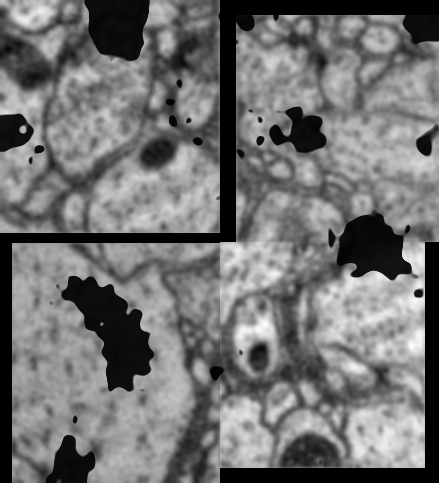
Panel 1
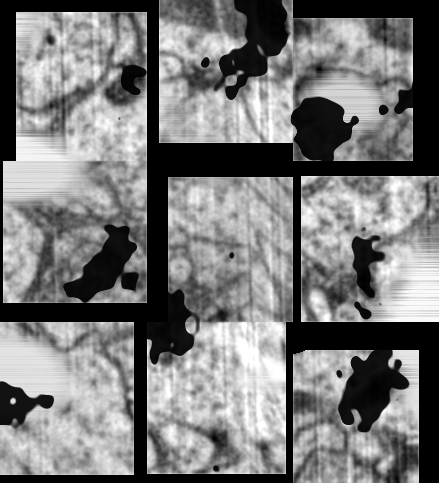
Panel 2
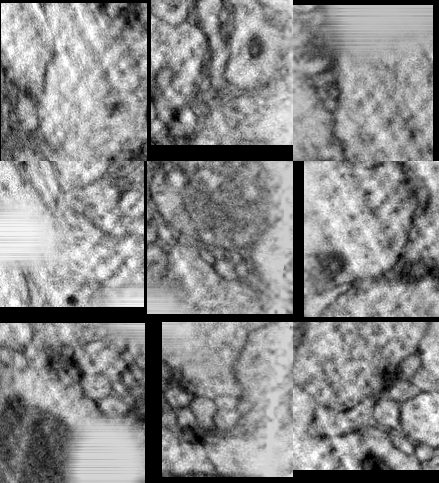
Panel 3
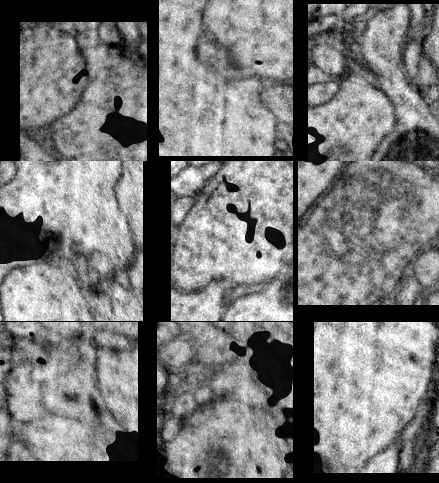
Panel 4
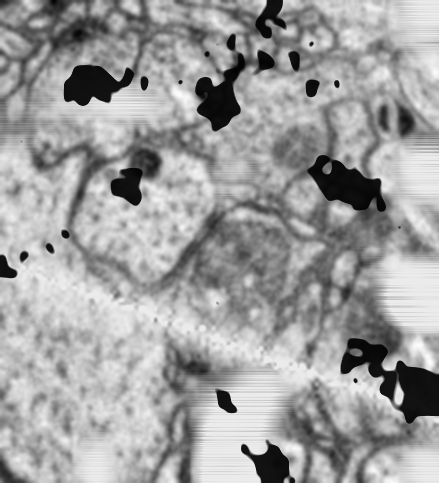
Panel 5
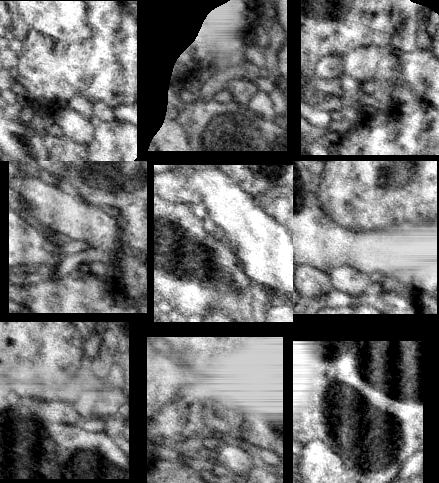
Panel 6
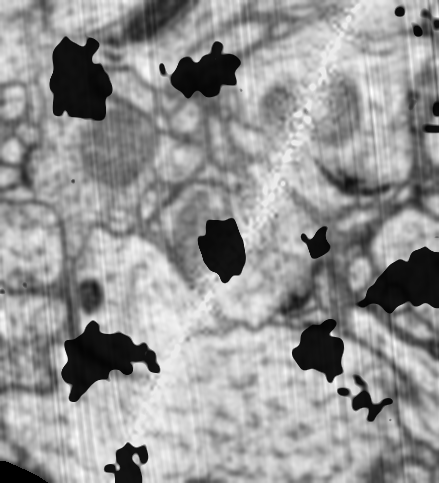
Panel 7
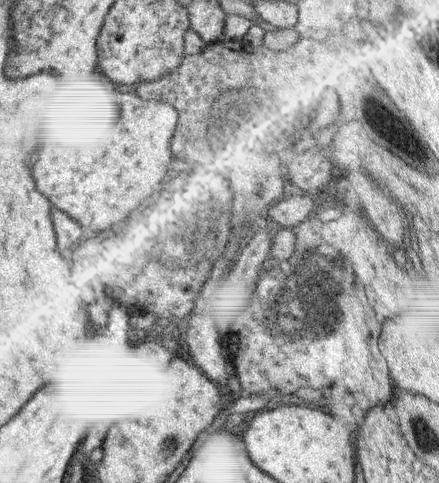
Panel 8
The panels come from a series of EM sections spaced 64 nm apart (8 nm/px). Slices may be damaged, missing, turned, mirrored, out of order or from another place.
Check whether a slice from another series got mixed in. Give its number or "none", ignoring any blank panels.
6

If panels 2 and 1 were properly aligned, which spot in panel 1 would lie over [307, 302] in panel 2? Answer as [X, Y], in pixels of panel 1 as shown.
[193, 370]

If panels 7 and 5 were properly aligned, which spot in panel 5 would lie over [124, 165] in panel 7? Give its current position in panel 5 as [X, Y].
[283, 160]

